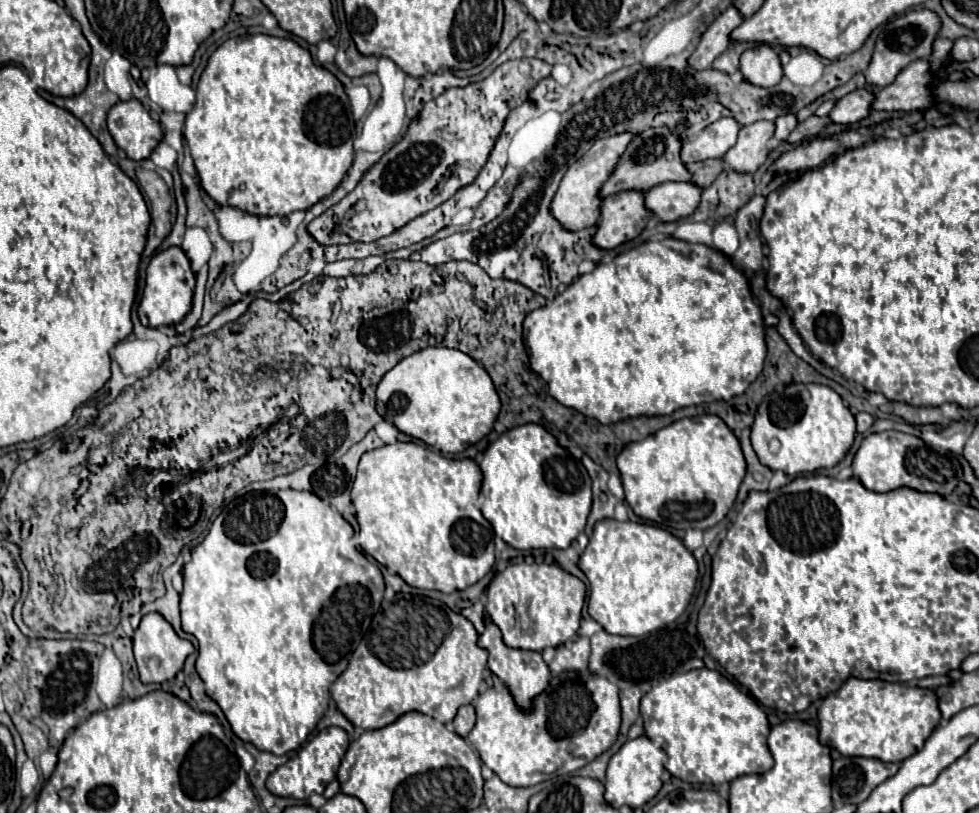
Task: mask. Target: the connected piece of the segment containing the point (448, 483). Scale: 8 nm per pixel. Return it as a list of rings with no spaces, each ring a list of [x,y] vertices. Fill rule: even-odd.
[[[394,442],[366,452],[360,458],[352,486],[352,504],[360,524],[360,548],[414,588],[448,594],[476,584],[490,572],[495,561],[494,530],[479,509],[483,481],[479,465],[470,458],[444,458],[416,442]]]

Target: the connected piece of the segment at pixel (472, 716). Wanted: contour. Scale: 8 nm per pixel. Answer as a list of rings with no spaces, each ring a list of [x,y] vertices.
[[[468,704],[468,706],[462,706],[452,722],[454,726],[454,732],[460,734],[462,738],[468,736],[468,732],[474,728],[474,722],[476,722],[476,712],[474,712],[474,706]]]

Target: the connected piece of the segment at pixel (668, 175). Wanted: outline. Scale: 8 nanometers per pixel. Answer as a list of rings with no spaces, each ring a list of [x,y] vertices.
[[[660,126],[660,128],[648,128],[642,134],[636,134],[632,138],[632,142],[628,144],[626,152],[622,154],[618,166],[614,168],[612,176],[608,178],[608,182],[602,186],[600,194],[602,196],[610,196],[622,190],[648,190],[656,184],[662,182],[686,182],[692,178],[690,170],[686,168],[686,164],[680,160],[680,148],[682,148],[682,140],[680,136],[672,134],[672,130],[668,126]]]

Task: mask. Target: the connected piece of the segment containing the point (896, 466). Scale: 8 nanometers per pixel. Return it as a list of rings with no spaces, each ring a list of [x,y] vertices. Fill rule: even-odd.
[[[896,430],[866,436],[854,454],[852,472],[864,488],[874,492],[890,492],[908,486],[918,492],[936,492],[940,496],[950,494],[962,476],[958,460],[948,450],[928,446],[924,440]]]

